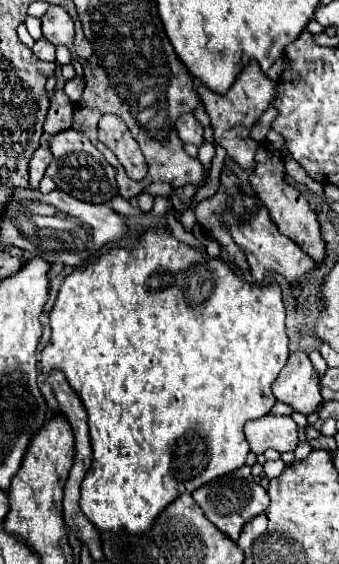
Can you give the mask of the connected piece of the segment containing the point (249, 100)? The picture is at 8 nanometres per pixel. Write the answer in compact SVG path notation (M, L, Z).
M251 60L241 74L235 78L233 86L227 90L227 94L217 94L205 86L197 88L197 94L205 106L205 112L211 118L211 126L213 126L213 136L215 142L221 144L227 154L245 170L251 170L255 166L253 158L255 152L259 148L259 142L251 142L249 138L249 130L253 126L253 122L259 118L259 114L263 114L263 110L269 108L271 98L275 96L275 82L267 78L267 74L259 68L259 64L255 60Z

